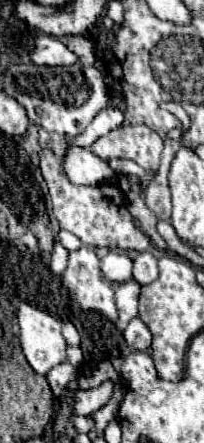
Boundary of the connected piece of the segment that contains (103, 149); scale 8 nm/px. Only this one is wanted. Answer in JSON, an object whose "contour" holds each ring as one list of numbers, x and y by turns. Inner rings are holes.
{"contour":[[119,125,89,145,89,151,103,161,131,159,143,169,157,169,163,139,147,125]]}

